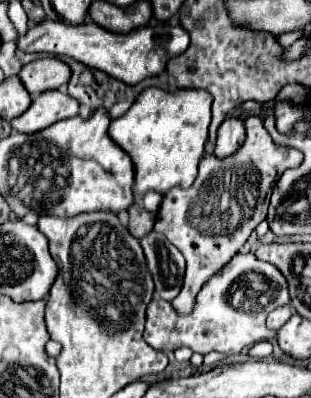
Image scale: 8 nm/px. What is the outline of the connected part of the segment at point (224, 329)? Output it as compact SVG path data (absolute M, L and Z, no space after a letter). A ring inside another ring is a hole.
M236 253L202 289L202 293L196 299L196 309L190 315L176 315L176 311L172 309L172 305L160 297L154 297L146 309L146 329L144 329L144 341L148 345L152 345L154 349L160 351L176 351L178 347L190 347L196 353L210 353L210 351L220 351L226 355L236 355L240 353L244 347L250 347L258 341L270 339L272 331L266 329L266 315L280 307L280 305L288 305L290 303L290 293L288 287L274 287L272 283L272 263L264 263L260 259L256 259L254 253ZM244 297L254 297L258 299L258 307L254 311L244 311L242 309L242 301Z

